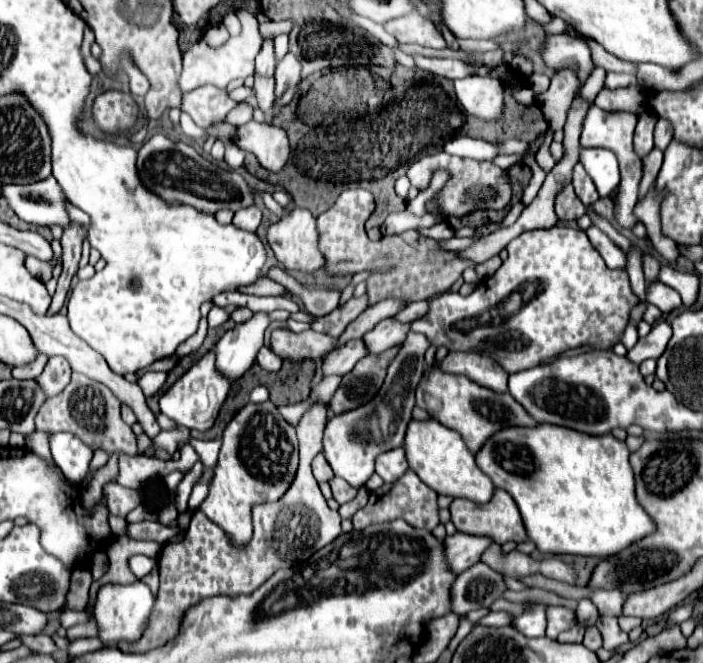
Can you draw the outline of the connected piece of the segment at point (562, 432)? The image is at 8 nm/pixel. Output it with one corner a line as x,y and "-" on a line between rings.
540,424
536,428
506,428
506,430
500,430
476,454
476,464
480,466
480,470
486,476
490,476
490,480
494,482
496,488
504,488
514,498
514,502
520,508
520,514
522,514
522,520
524,520
524,526
526,526
526,534
536,544
536,548
540,552
548,552
548,554
580,554
580,556
608,558
608,556
614,556
616,552
622,552
624,548
628,548
628,544
632,544
636,540
642,540
644,536
650,536
652,532
656,532
656,522
648,516
648,512
644,512
644,508
640,508
640,502
636,500
634,472
632,472
632,466
628,462
628,456
630,456
630,450
628,450
626,442
616,440
612,434
590,436
590,434
576,432
576,430
570,430
570,428
564,428
564,426

